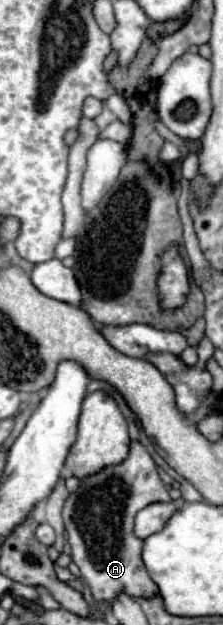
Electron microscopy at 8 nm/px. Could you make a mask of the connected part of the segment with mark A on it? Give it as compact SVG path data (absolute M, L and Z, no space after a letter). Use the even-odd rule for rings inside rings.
M140 442L130 446L130 454L122 464L82 478L78 492L68 496L64 526L72 546L72 562L80 568L82 580L90 586L94 600L110 602L120 594L132 598L158 596L158 586L144 570L140 558L144 540L134 536L134 516L148 504L168 500L168 486L162 482L154 458Z

